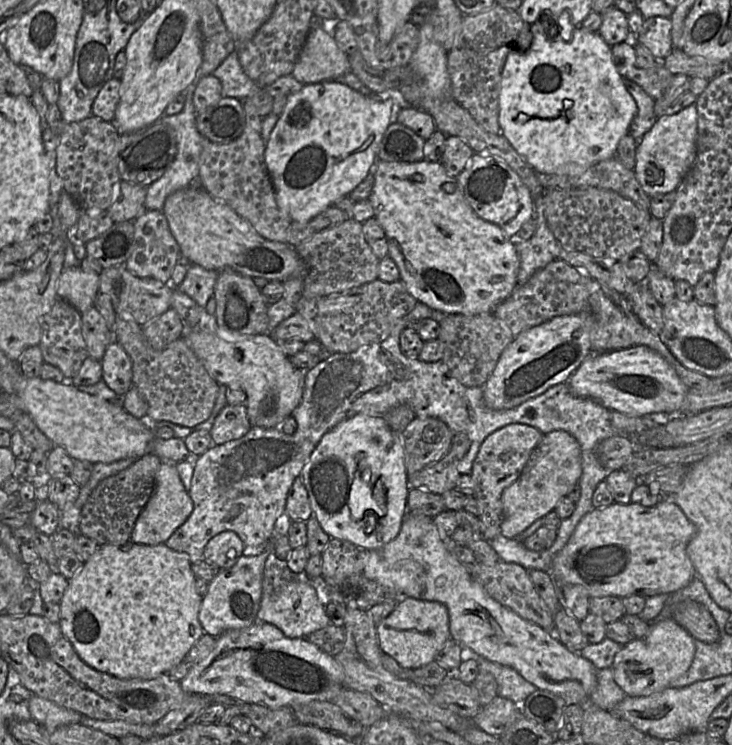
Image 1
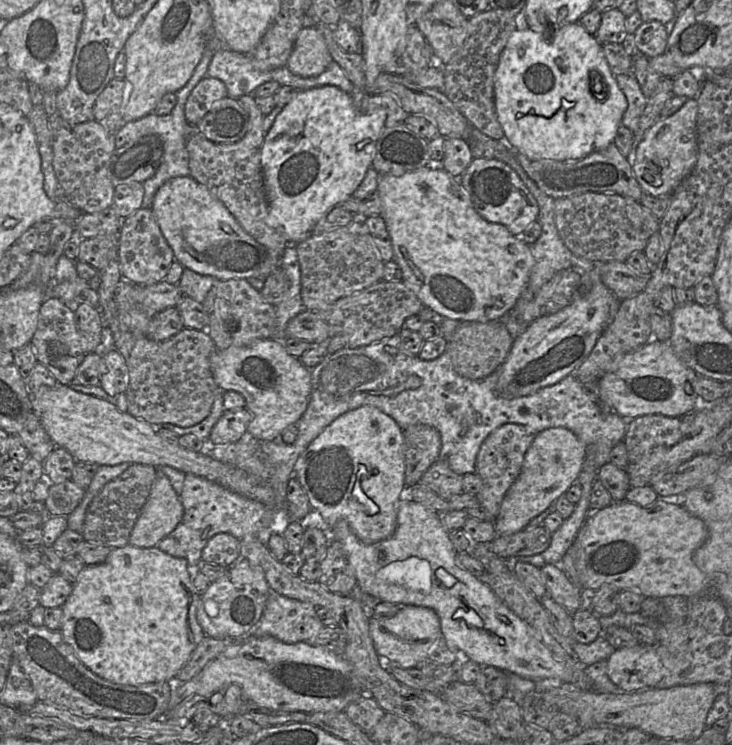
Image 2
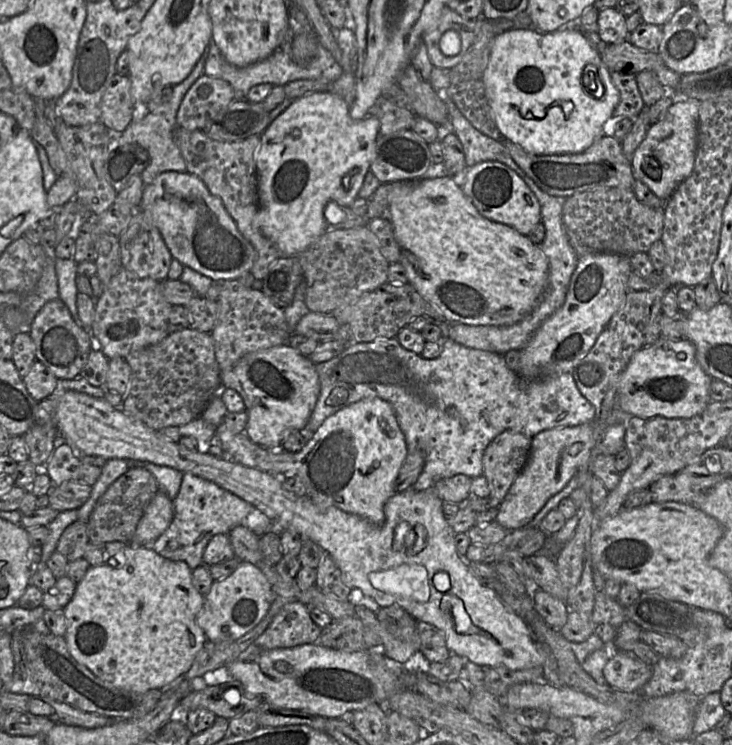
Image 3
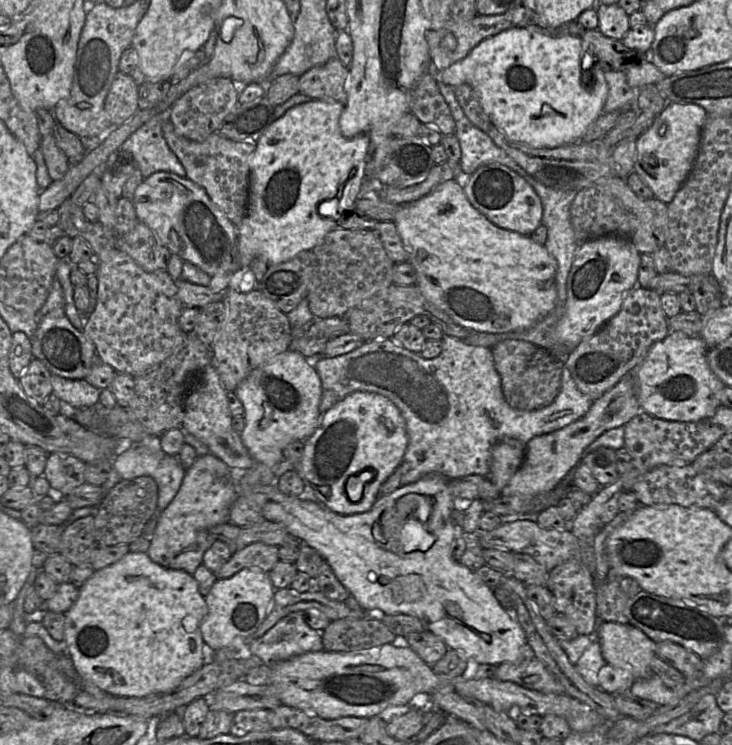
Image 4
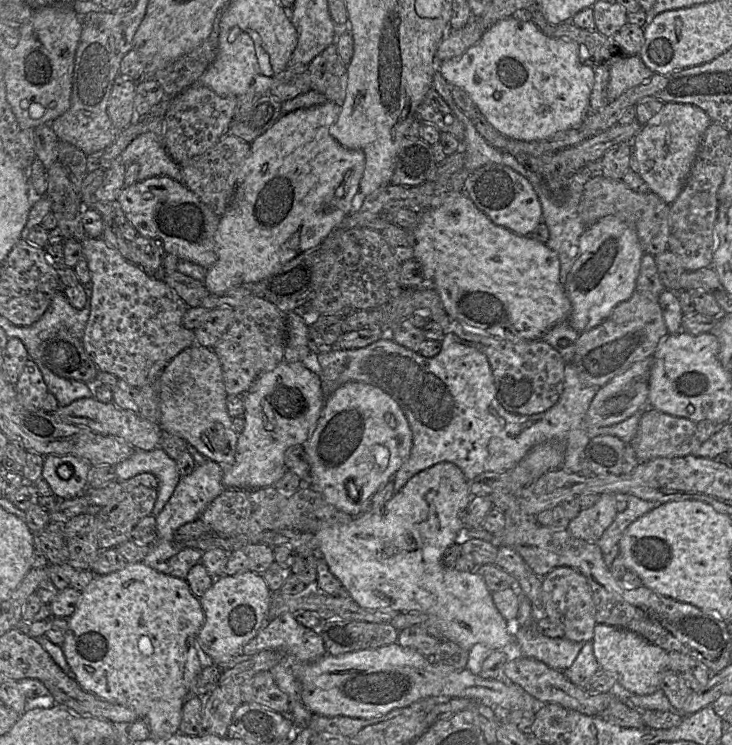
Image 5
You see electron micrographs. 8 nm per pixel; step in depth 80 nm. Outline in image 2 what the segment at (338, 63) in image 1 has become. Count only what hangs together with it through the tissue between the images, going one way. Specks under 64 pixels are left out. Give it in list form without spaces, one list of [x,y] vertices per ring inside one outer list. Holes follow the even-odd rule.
[[[316,26],[302,28],[288,59],[288,69],[300,77],[316,77],[332,62],[324,37]]]

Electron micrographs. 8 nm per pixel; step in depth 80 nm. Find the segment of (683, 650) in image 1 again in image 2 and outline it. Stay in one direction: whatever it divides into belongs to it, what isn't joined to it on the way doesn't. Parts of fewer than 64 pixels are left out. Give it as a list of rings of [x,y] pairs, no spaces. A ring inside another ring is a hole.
[[[639,643],[615,650],[608,659],[607,674],[621,692],[656,688],[666,674],[657,646]]]

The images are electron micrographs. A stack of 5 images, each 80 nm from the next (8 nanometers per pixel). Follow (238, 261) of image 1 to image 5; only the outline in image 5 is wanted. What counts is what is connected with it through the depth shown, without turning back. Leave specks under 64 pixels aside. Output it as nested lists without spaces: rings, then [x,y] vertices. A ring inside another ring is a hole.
[[[154,176],[123,187],[117,198],[129,222],[145,237],[162,241],[167,254],[194,262],[206,270],[217,261],[215,233],[217,216],[184,183],[168,176]]]

